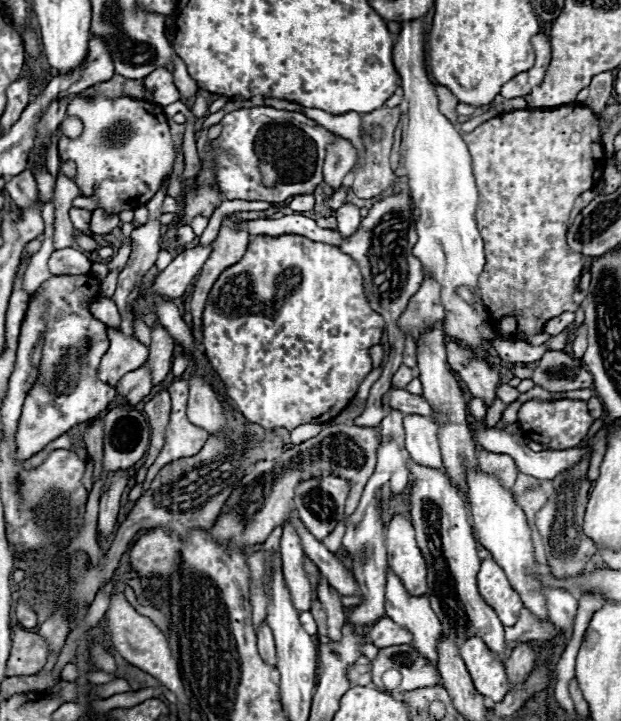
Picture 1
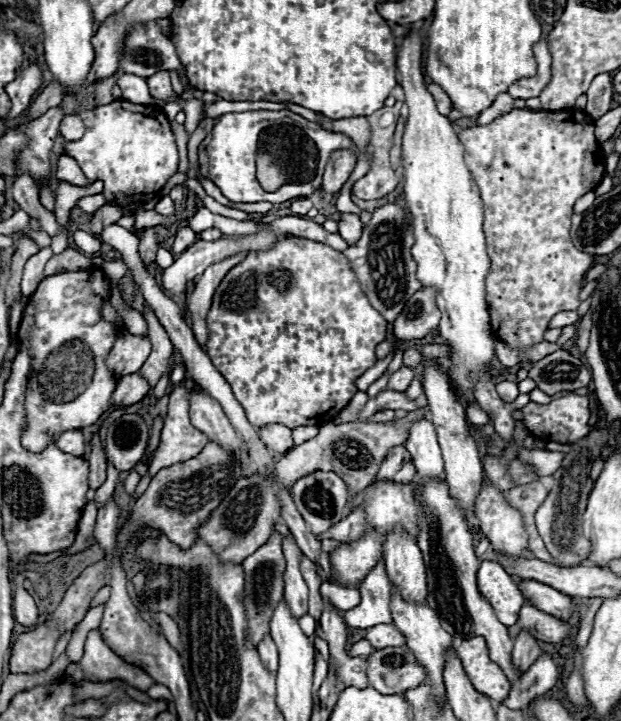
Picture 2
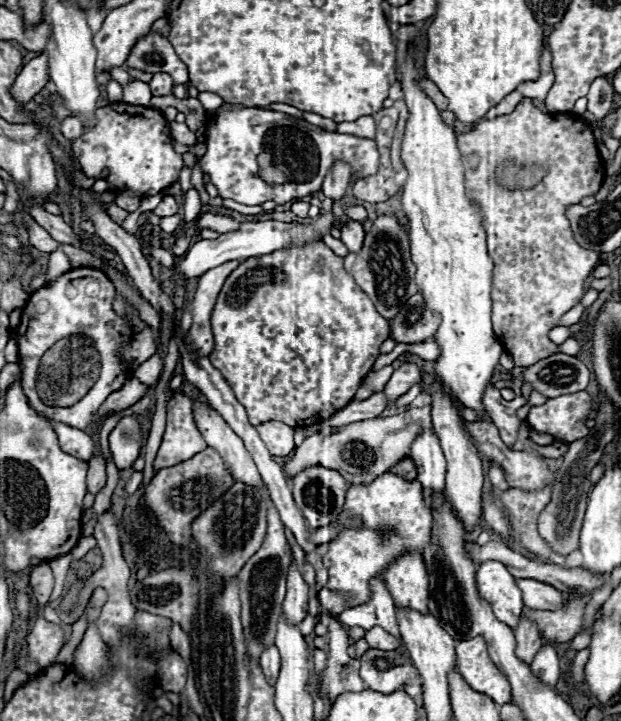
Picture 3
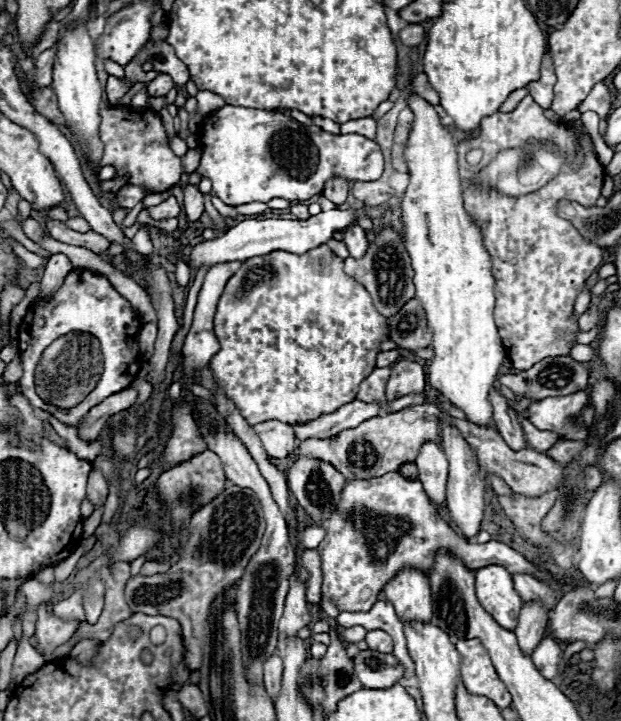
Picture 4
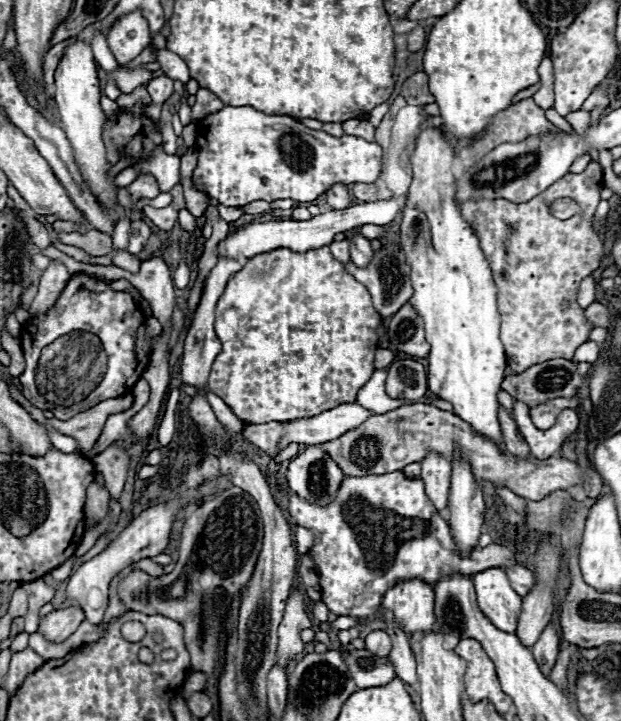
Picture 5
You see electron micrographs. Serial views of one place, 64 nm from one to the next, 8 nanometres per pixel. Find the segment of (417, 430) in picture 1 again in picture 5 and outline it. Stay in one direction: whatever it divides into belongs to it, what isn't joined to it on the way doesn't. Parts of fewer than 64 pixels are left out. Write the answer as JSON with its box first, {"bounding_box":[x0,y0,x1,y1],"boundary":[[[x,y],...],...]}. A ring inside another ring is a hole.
{"bounding_box":[420,452,450,510],"boundary":[[[428,452],[420,460],[420,478],[426,486],[426,496],[438,510],[444,510],[448,504],[448,490],[450,490],[450,460],[438,456],[436,452]]]}

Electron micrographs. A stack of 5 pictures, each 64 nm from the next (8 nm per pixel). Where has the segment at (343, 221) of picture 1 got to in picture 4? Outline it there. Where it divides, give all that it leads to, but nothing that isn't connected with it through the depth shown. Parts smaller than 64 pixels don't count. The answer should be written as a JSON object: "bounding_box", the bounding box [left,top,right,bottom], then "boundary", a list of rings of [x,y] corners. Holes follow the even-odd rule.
{"bounding_box":[344,224,368,258],"boundary":[[[352,224],[350,228],[344,230],[344,240],[346,248],[350,250],[350,256],[352,258],[362,258],[366,248],[368,248],[368,240],[366,240],[366,232],[358,226],[358,224]]]}

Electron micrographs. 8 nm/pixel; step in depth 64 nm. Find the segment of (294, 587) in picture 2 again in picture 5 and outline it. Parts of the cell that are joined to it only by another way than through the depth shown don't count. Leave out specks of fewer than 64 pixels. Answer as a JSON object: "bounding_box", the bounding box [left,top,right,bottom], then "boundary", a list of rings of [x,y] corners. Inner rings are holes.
{"bounding_box":[278,588,312,668],"boundary":[[[294,588],[286,602],[286,612],[278,630],[278,664],[280,666],[286,668],[290,658],[302,652],[304,642],[300,640],[300,632],[310,626],[312,626],[312,620],[306,614],[304,594],[298,588]]]}

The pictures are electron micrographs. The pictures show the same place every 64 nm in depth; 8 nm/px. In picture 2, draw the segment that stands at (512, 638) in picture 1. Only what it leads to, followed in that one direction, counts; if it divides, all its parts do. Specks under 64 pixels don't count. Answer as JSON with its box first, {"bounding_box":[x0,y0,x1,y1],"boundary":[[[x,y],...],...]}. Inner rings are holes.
{"bounding_box":[508,606,572,642],"boundary":[[[522,606],[518,622],[508,628],[508,636],[516,638],[518,632],[522,632],[524,628],[530,630],[530,634],[536,640],[542,640],[542,642],[560,642],[572,630],[570,622],[562,622],[562,620],[558,620],[550,614],[544,614],[532,606]]]}

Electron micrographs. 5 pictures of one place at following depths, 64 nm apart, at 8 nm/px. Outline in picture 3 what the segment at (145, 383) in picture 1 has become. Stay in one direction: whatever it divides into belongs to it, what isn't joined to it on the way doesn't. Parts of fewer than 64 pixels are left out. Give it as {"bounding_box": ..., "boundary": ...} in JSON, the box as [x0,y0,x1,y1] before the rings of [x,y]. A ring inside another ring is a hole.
{"bounding_box":[92,376,148,426],"boundary":[[[130,376],[126,380],[126,384],[118,392],[112,392],[108,396],[108,400],[100,406],[100,410],[96,412],[96,422],[92,426],[96,426],[98,422],[102,422],[108,414],[118,412],[118,410],[124,410],[124,408],[130,408],[132,404],[136,404],[146,394],[146,390],[148,390],[146,384],[142,384],[138,378]]]}

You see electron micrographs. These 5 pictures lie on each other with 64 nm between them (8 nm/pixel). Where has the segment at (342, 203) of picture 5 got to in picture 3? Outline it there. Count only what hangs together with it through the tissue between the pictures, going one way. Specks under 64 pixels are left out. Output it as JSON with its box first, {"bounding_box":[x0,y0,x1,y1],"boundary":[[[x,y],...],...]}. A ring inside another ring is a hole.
{"bounding_box":[322,160,352,200],"boundary":[[[342,160],[334,162],[330,172],[324,178],[322,194],[332,200],[342,200],[346,194],[346,186],[350,182],[350,176],[352,176],[352,168],[348,162],[342,162]]]}

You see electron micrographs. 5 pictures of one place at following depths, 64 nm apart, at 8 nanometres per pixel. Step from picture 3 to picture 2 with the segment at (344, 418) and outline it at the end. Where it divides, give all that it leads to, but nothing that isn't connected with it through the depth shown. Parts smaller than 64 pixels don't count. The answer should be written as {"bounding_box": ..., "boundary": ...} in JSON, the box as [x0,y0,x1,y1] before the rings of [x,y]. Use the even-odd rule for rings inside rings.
{"bounding_box":[360,390,422,420],"boundary":[[[384,390],[384,392],[380,392],[376,398],[372,398],[372,400],[368,400],[366,402],[366,406],[364,406],[364,410],[360,412],[360,420],[364,420],[364,418],[368,418],[368,416],[372,416],[374,412],[378,412],[378,410],[386,410],[386,408],[390,408],[390,410],[404,410],[404,412],[414,412],[414,410],[420,410],[422,406],[418,406],[416,404],[416,400],[410,400],[408,396],[406,396],[406,392],[394,392],[394,390]]]}

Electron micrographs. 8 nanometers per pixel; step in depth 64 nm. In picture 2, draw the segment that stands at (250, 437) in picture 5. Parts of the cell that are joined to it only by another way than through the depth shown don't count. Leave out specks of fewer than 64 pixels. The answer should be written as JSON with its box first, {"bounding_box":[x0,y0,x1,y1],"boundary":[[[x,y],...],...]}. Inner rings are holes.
{"bounding_box":[260,424,292,452],"boundary":[[[268,424],[260,428],[262,442],[276,450],[276,452],[288,452],[292,448],[292,430],[282,424]]]}

